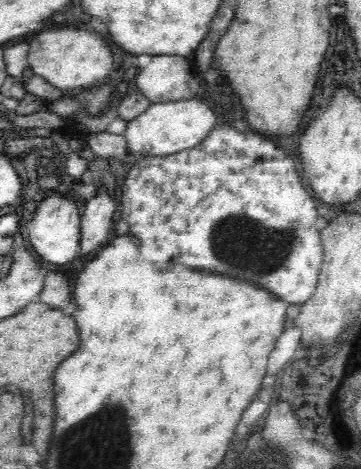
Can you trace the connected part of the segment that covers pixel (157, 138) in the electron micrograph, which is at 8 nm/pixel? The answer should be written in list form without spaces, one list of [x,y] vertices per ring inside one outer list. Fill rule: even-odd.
[[[196,98],[179,102],[152,103],[140,116],[127,122],[124,132],[127,151],[133,158],[176,154],[202,143],[217,122],[214,111]]]

